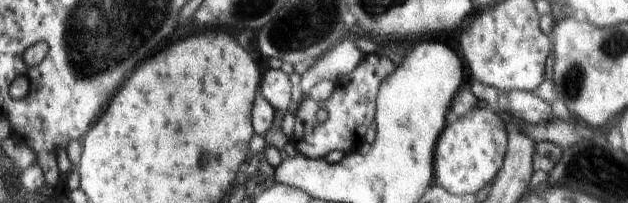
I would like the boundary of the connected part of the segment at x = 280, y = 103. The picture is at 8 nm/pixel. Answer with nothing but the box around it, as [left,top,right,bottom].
[259,67,291,111]

